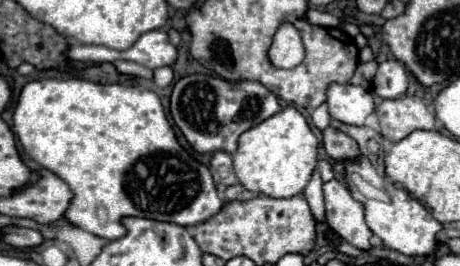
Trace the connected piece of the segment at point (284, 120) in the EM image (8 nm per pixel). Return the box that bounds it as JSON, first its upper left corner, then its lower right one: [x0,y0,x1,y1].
[234,107,318,197]

